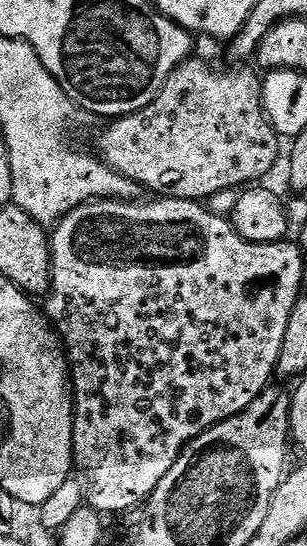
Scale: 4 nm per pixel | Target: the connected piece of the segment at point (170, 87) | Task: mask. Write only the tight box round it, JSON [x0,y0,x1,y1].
[96,56,280,200]

